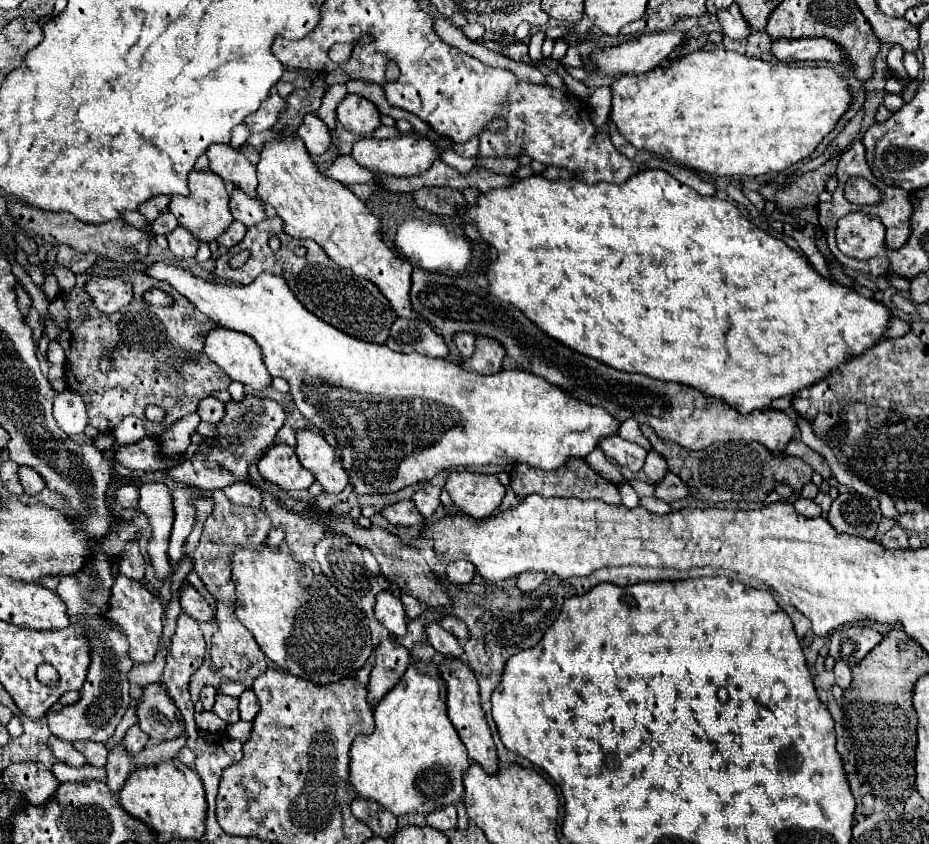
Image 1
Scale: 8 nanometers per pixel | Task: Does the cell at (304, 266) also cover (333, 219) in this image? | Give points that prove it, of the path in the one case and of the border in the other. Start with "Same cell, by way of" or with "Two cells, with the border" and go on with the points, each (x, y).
Two cells, with the border (277, 216), (283, 221), (283, 230), (290, 234), (290, 237), (315, 241), (332, 261), (335, 261), (340, 267), (349, 269), (354, 275), (362, 277)

